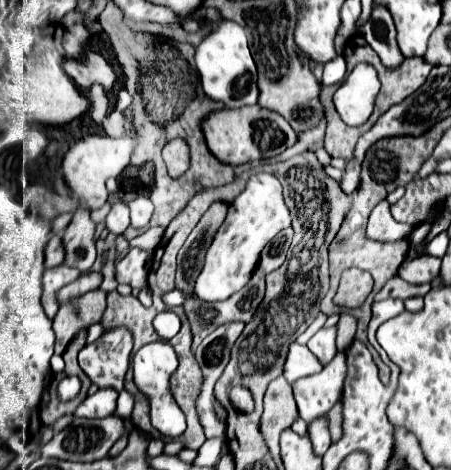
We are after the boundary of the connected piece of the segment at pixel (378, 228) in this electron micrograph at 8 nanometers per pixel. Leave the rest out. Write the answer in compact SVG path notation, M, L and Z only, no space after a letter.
M381 200L373 208L373 212L369 216L369 224L367 224L369 236L379 240L379 242L397 242L397 240L409 238L413 226L395 222L395 218L389 212L389 208L391 208L391 204L387 200Z

